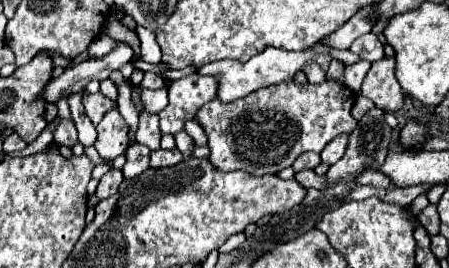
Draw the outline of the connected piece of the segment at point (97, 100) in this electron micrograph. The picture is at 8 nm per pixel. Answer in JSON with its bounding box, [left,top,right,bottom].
[83,93,115,125]

